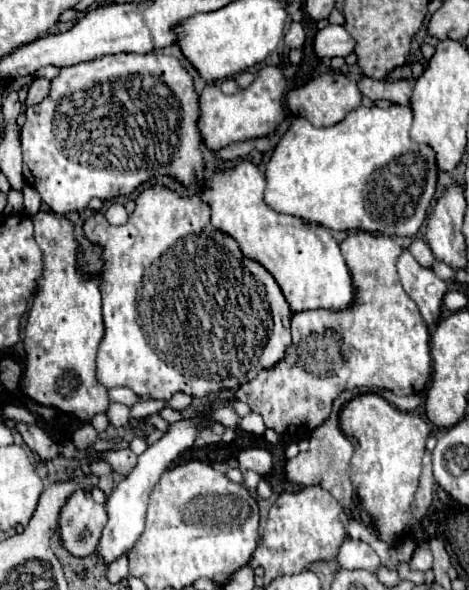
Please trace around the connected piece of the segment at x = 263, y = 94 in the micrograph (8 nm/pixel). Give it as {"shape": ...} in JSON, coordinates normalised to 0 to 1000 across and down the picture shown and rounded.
{"shape":[[[584,110],[554,117],[550,134],[533,147],[512,151],[512,158],[503,161],[478,161],[461,141],[443,141],[426,158],[426,202],[422,202],[422,219],[431,225],[435,246],[452,256],[469,256],[473,249],[512,242],[520,236],[580,229],[610,198],[601,181],[606,154],[610,131],[601,117]]]}

